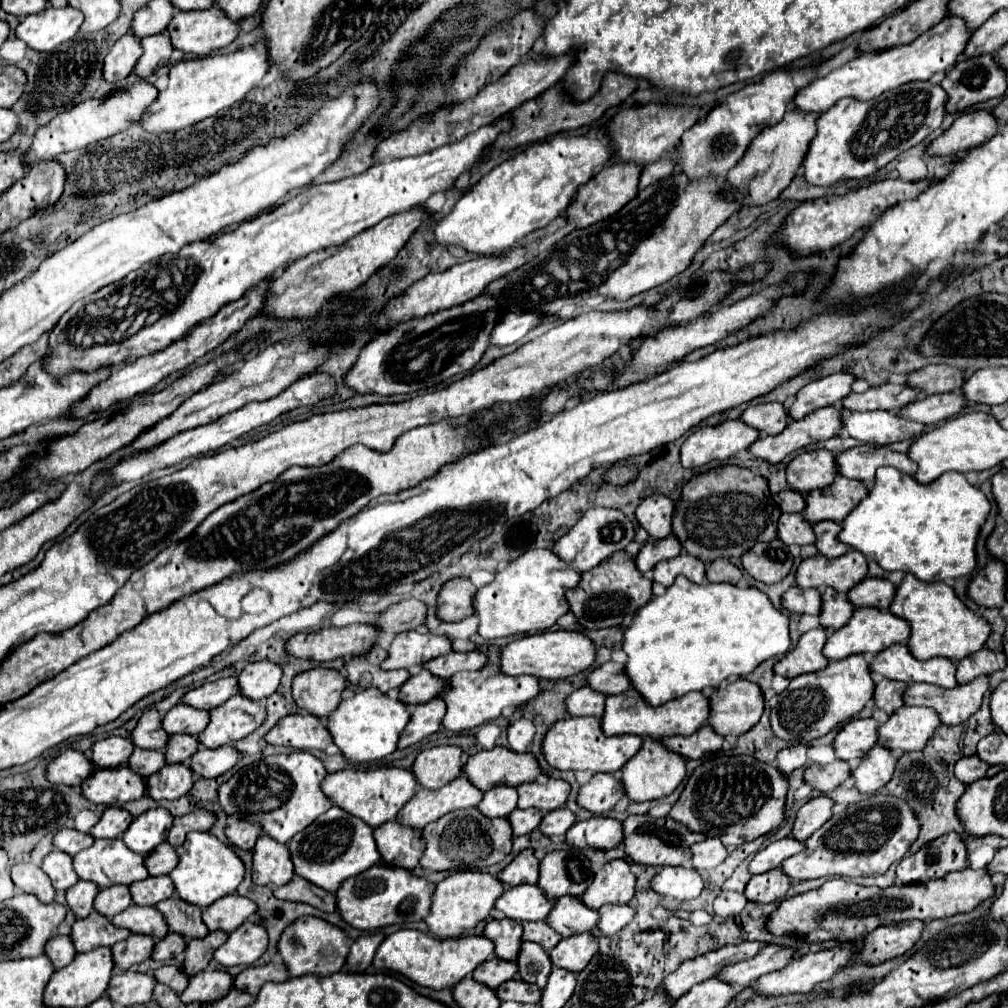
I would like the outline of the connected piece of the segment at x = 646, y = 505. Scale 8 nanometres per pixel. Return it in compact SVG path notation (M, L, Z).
M653 494L645 498L637 508L639 524L649 532L651 538L667 538L671 534L671 518L675 512L675 502L665 494Z

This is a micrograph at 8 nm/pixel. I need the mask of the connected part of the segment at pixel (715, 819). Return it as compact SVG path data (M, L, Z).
M719 754L695 768L669 816L693 832L721 838L729 850L735 850L743 842L769 834L783 824L787 790L787 776L777 766L761 762L755 756Z

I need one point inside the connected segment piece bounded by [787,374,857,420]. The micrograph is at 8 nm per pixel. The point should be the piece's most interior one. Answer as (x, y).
(826, 391)

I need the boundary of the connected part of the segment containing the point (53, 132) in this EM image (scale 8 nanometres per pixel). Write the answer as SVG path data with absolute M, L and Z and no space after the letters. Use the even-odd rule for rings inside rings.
M137 80L137 82L127 84L125 88L113 90L109 96L103 96L101 100L85 100L85 102L77 104L77 108L71 108L69 112L55 116L49 122L49 126L43 126L37 130L33 144L25 154L25 162L33 164L37 158L53 160L61 152L79 150L79 148L85 148L93 142L109 138L117 132L123 132L125 128L129 128L131 124L141 120L141 112L145 112L145 108L149 108L149 104L153 100L157 100L157 92L159 90L151 82Z

